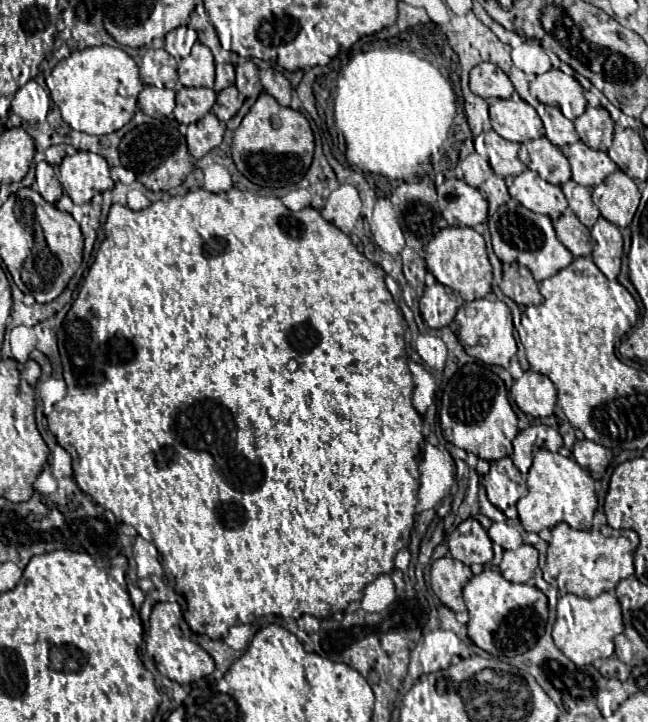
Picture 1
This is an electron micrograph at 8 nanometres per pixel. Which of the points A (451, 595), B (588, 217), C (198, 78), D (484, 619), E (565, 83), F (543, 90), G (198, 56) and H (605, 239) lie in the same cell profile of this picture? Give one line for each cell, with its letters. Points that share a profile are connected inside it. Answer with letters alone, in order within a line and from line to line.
A
B
C G
D
E F
H

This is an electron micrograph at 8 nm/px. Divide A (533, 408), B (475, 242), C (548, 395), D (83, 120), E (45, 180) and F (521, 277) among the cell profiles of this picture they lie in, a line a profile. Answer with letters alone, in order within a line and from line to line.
A C
B
D
E
F

